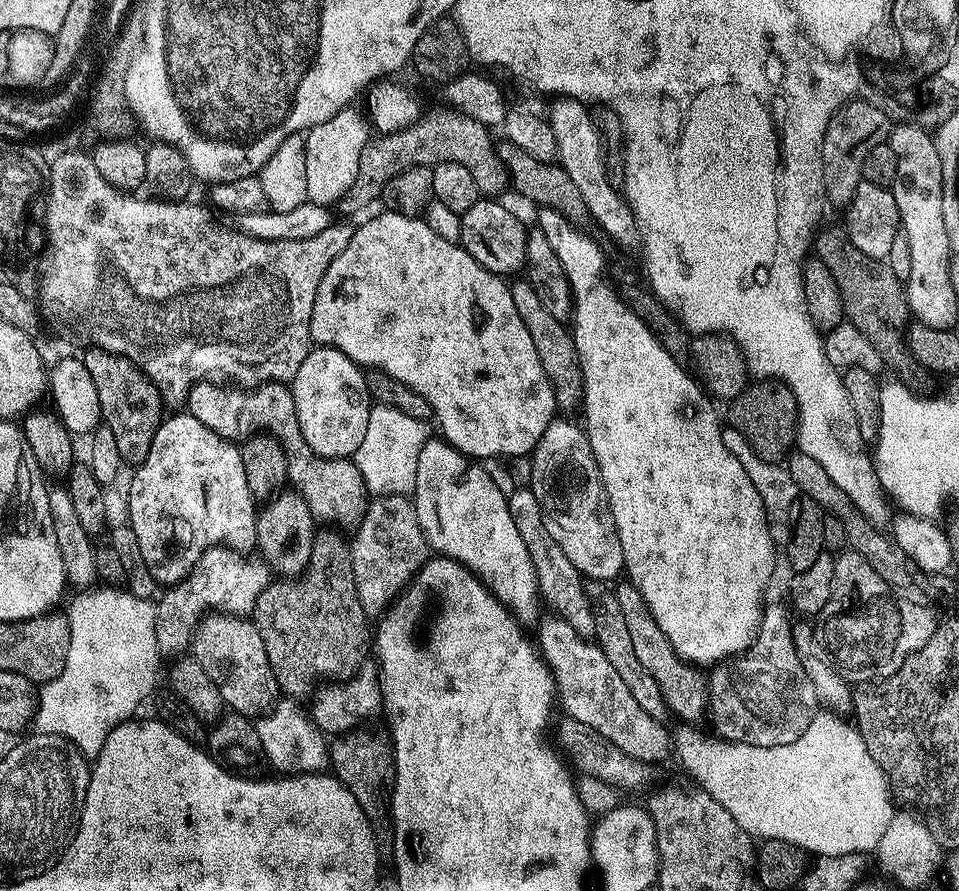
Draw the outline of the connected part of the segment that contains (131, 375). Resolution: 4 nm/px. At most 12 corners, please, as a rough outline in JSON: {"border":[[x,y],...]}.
{"border":[[89,347],[103,427],[121,461],[143,464],[166,412],[125,356]]}

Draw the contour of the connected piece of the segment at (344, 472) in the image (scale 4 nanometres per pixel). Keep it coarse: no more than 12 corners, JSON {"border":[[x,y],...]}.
{"border":[[199,380],[187,415],[236,442],[267,432],[317,521],[352,526],[370,493],[355,463],[306,446],[287,383]]}

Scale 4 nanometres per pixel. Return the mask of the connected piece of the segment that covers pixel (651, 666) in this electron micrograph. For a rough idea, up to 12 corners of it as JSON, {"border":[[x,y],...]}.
{"border":[[630,582],[618,610],[642,670],[681,721],[706,712],[706,680],[682,659]]}

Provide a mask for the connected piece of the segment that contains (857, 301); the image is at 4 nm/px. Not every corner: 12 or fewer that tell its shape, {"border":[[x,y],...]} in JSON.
{"border":[[821,231],[814,256],[842,294],[847,323],[881,361],[913,367],[904,284],[887,263]]}

